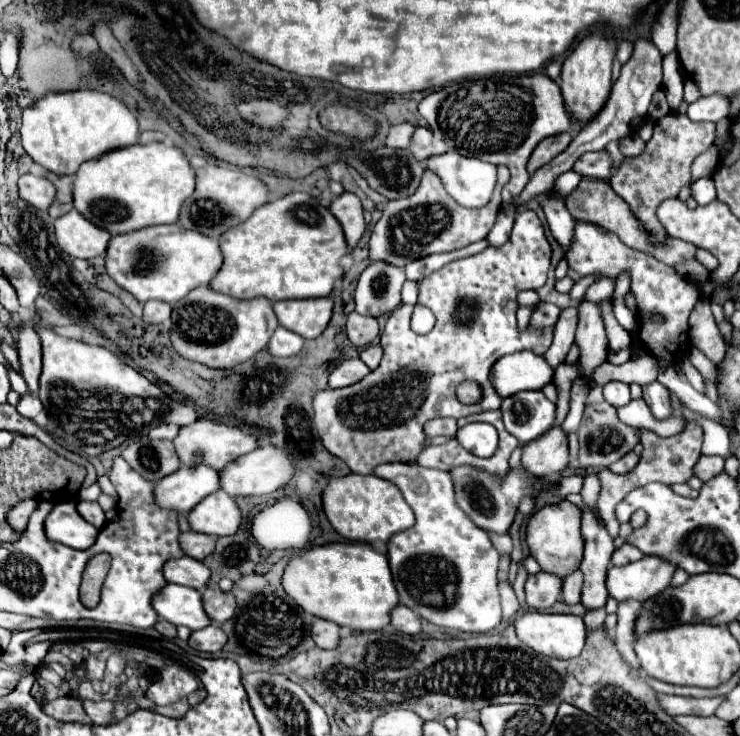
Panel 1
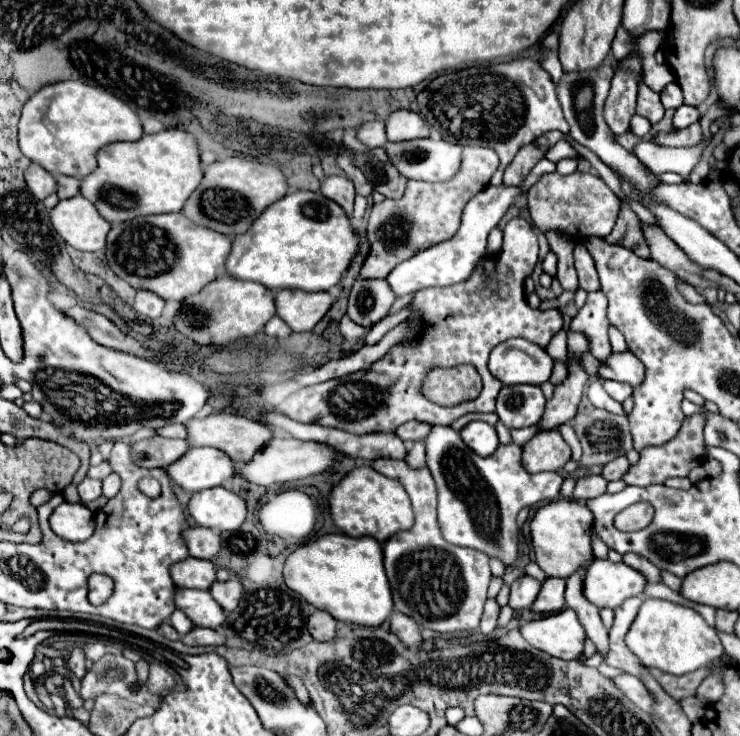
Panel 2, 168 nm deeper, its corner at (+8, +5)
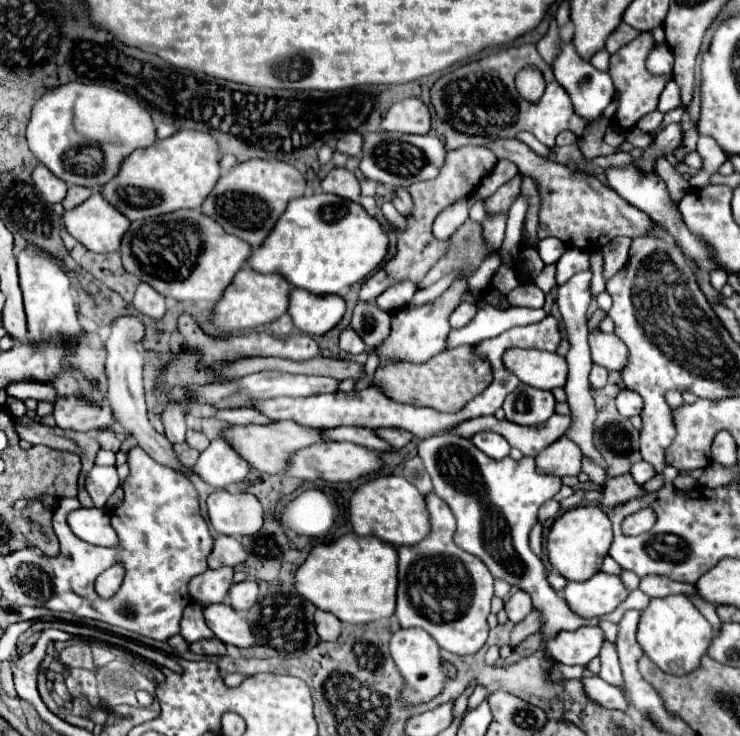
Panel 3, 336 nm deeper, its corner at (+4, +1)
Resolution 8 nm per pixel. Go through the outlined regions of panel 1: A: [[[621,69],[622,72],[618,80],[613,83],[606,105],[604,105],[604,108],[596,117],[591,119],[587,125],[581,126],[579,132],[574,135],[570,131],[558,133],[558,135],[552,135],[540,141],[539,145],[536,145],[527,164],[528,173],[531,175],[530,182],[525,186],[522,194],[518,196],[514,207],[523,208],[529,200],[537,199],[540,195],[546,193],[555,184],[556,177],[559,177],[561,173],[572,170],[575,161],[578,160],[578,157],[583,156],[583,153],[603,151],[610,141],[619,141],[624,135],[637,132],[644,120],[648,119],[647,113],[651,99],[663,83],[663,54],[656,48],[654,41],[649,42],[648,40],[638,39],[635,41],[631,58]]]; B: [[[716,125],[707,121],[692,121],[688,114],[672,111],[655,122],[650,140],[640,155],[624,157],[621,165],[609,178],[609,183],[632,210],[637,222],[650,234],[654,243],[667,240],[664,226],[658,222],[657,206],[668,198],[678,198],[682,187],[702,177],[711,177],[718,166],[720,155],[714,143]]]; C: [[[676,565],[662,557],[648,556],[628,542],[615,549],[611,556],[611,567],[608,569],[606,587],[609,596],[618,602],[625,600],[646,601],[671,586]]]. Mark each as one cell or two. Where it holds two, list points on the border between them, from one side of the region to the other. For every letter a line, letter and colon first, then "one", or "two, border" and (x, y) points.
A: two, border (574, 135), (562, 152), (540, 166), (531, 176)
B: two, border (712, 143), (689, 167), (692, 182)
C: two, border (644, 553), (638, 560), (627, 562), (622, 566), (611, 566)

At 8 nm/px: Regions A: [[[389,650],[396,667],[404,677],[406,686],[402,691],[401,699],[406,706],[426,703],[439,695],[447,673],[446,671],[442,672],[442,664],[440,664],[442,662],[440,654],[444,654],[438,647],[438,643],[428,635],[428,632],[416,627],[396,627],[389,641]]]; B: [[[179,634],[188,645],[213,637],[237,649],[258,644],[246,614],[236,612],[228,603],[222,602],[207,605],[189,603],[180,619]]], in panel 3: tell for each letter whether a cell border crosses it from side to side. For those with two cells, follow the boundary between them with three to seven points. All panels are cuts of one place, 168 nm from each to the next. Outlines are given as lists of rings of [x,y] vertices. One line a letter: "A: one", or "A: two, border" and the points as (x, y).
A: one
B: two, border (203, 605), (202, 615), (204, 621), (214, 636)

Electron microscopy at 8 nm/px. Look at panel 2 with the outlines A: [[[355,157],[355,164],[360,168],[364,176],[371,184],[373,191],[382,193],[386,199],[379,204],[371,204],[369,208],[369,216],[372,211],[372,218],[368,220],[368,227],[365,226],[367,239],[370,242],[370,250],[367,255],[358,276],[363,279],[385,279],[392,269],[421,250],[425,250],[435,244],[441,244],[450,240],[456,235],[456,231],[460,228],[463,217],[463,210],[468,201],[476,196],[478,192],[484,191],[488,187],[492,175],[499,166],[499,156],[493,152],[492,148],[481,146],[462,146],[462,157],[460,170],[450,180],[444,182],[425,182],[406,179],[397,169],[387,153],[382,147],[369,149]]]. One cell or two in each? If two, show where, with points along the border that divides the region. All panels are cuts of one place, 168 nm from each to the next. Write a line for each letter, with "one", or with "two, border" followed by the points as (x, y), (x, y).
A: two, border (407, 179), (404, 193), (401, 196), (386, 199)

